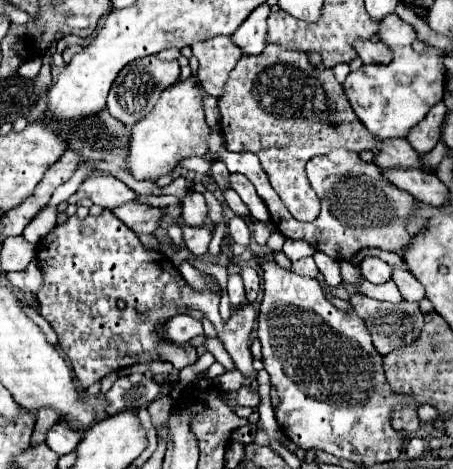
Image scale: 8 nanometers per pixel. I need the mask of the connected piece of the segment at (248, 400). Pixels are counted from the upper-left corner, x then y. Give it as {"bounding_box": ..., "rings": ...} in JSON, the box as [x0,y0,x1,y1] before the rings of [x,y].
{"bounding_box":[236,385,260,407],"rings":[[[242,385],[242,387],[236,391],[236,403],[238,403],[238,405],[256,407],[256,405],[260,403],[258,391],[256,391],[252,385]]]}

